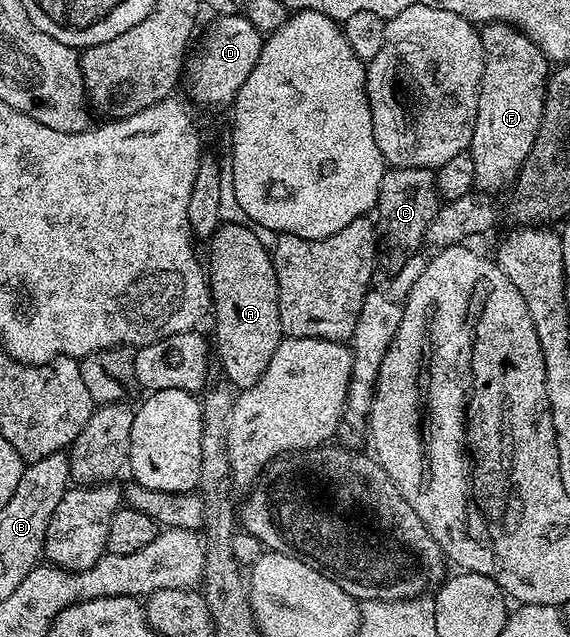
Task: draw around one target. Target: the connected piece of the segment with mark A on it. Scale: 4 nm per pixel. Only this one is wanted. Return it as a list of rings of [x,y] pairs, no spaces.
[[[223,223],[216,230],[216,234],[210,237],[208,241],[210,247],[210,264],[208,260],[208,283],[210,285],[210,298],[212,301],[212,320],[214,316],[214,340],[212,336],[212,348],[216,353],[216,360],[222,363],[222,368],[226,371],[225,379],[229,381],[235,389],[245,390],[256,386],[256,382],[260,382],[260,374],[264,374],[264,370],[268,370],[268,362],[272,362],[272,354],[276,354],[276,346],[280,346],[280,342],[284,338],[282,327],[280,326],[280,306],[278,305],[278,283],[276,282],[276,270],[274,269],[274,258],[271,249],[266,248],[257,238],[257,234],[253,227],[245,224],[228,224]]]

